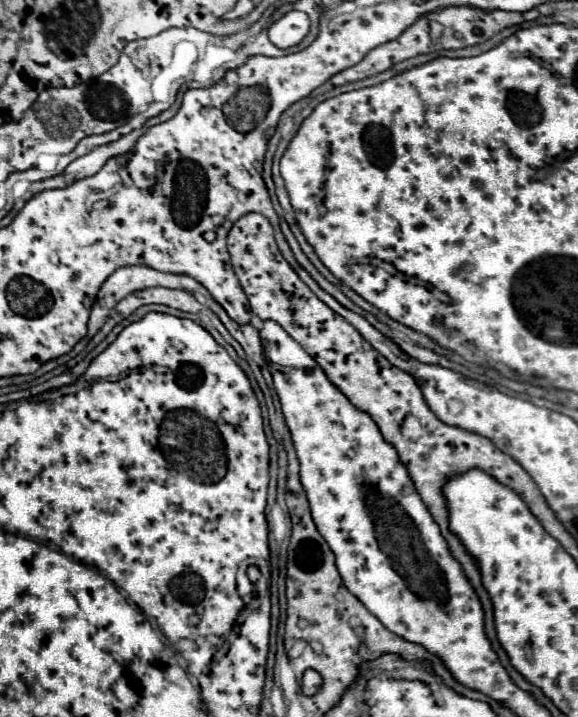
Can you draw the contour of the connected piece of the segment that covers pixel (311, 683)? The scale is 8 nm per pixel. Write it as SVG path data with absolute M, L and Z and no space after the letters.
M307 669L305 675L303 675L303 681L301 681L301 691L305 695L315 695L321 689L321 683L323 683L321 675L313 669Z

